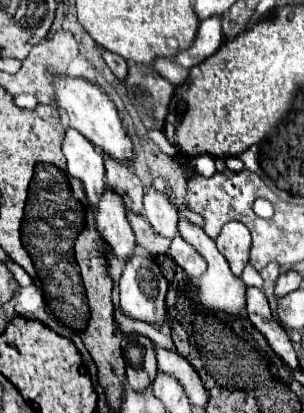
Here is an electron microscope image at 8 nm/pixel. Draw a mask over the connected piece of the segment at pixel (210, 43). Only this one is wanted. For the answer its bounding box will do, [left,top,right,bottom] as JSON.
[173,16,223,68]

